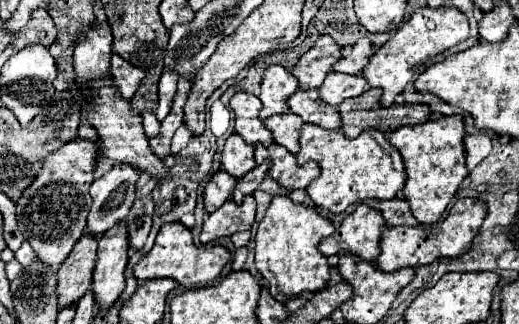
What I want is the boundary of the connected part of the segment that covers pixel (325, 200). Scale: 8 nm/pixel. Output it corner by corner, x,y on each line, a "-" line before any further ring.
305,124
299,138
301,150
297,164
315,160
321,166
321,176
307,186
307,194
319,208
327,208
333,214
343,212
347,206
357,204
365,198
395,198
405,186
405,166
399,150
391,146
383,132
369,128
357,138
347,138
337,130
323,130
315,124

